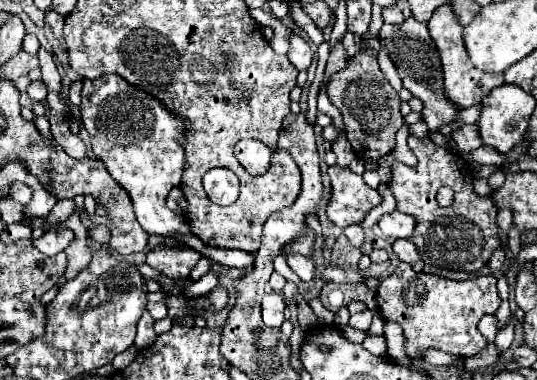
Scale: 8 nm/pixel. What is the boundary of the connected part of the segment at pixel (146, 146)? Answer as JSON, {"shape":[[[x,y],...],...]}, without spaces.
{"shape":[[[101,75],[101,77],[97,77],[97,79],[85,79],[85,81],[83,81],[83,91],[81,91],[81,105],[79,105],[79,109],[81,109],[83,127],[87,129],[87,133],[89,133],[89,137],[91,137],[91,147],[93,147],[95,157],[97,157],[99,161],[103,161],[105,169],[109,171],[109,175],[111,175],[111,177],[113,177],[113,179],[129,193],[131,203],[133,203],[133,213],[135,213],[137,221],[141,223],[141,227],[143,227],[147,233],[157,233],[157,235],[163,235],[163,237],[169,237],[171,233],[187,233],[189,227],[187,227],[185,219],[183,219],[181,215],[175,215],[175,213],[165,205],[165,199],[167,199],[169,191],[181,183],[181,175],[183,175],[183,139],[185,139],[185,121],[179,119],[179,117],[175,117],[173,113],[169,113],[157,99],[153,99],[153,97],[147,95],[145,91],[141,91],[141,89],[137,89],[137,87],[131,87],[131,85],[129,85],[123,77],[119,77],[119,75]]]}

